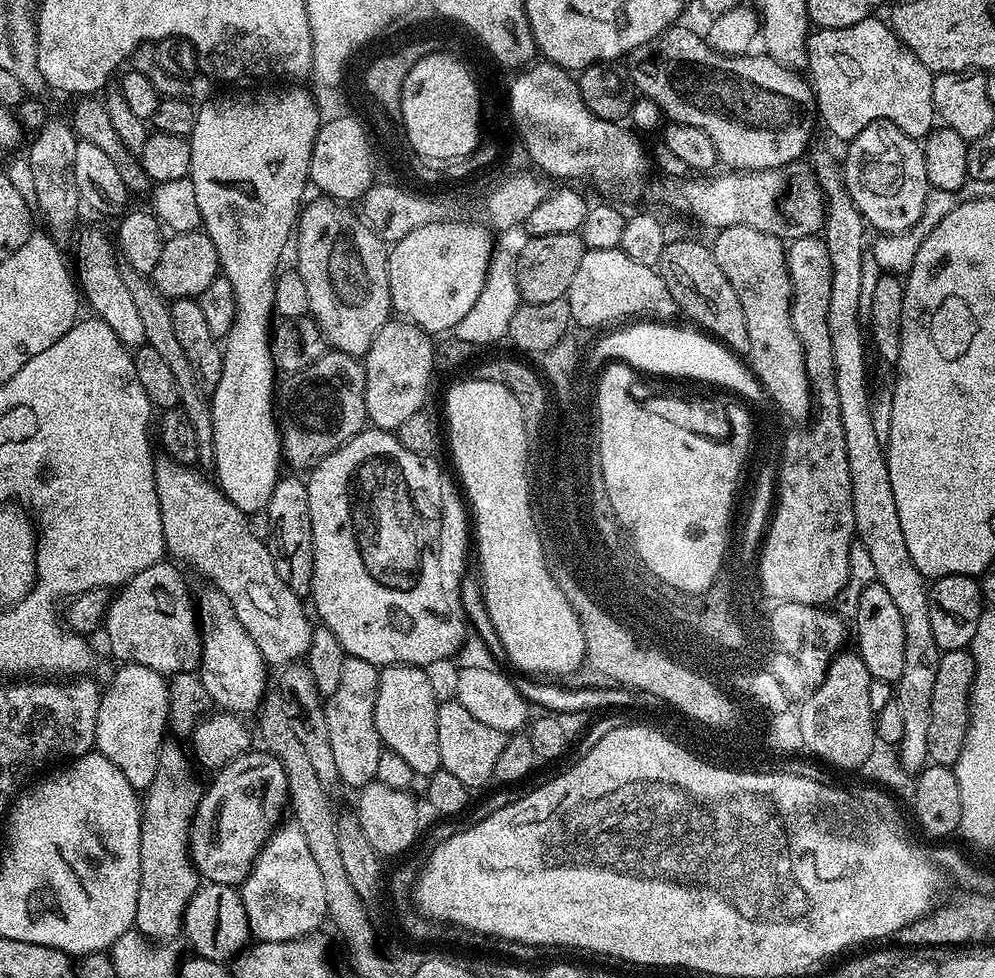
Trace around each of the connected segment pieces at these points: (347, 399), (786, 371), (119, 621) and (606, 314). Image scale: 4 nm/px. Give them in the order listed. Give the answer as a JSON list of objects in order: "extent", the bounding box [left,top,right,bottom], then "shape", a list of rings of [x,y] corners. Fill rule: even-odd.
[{"extent":[279,350,369,470],"shape":[[[328,350],[321,360],[303,369],[295,380],[279,425],[282,456],[296,468],[311,470],[347,440],[365,431],[369,418],[364,397],[364,365],[355,356]]]},{"extent":[710,224,806,410],"shape":[[[745,224],[719,229],[715,236],[716,241],[710,244],[712,253],[718,266],[722,266],[722,274],[730,278],[730,286],[734,286],[738,302],[742,302],[742,314],[746,314],[746,330],[750,333],[750,350],[746,360],[752,375],[759,380],[761,389],[767,395],[768,392],[772,395],[777,409],[790,410],[802,406],[806,402],[804,348],[792,330],[792,283],[788,273],[785,241],[770,234],[762,234],[762,230],[754,230],[754,226]]]},{"extent":[103,562,202,674],"shape":[[[161,562],[139,572],[134,579],[111,597],[108,614],[104,618],[103,631],[108,631],[108,644],[114,655],[124,664],[146,666],[161,674],[196,672],[202,659],[202,628],[194,607],[194,596],[188,593],[184,576],[175,568],[175,563]]]},{"extent":[567,248,678,328],"shape":[[[619,248],[585,251],[568,287],[567,302],[573,321],[584,328],[629,318],[672,318],[678,309],[659,271],[626,258]]]}]

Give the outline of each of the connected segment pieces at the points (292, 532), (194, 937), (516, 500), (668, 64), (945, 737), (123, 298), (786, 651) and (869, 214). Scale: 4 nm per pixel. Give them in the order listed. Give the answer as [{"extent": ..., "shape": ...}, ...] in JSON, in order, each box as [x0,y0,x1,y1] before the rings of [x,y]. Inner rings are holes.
[{"extent":[267,475,314,594],"shape":[[[281,475],[274,486],[274,494],[268,503],[270,516],[270,536],[267,545],[272,551],[274,570],[298,594],[304,594],[312,587],[314,570],[314,542],[312,541],[312,523],[310,522],[310,494],[307,483],[296,476]]]},{"extent":[183,883,250,961],"shape":[[[205,883],[196,889],[184,911],[183,935],[188,935],[192,952],[207,960],[235,961],[249,947],[250,933],[246,906],[240,897],[240,888],[230,884]]]},{"extent":[446,380,583,676],"shape":[[[464,380],[461,384],[456,384],[448,392],[448,420],[446,416],[446,440],[452,444],[452,460],[456,463],[456,468],[460,471],[459,483],[464,483],[463,491],[466,493],[467,503],[470,505],[471,515],[474,517],[474,540],[496,540],[496,558],[478,558],[478,575],[484,585],[484,601],[486,610],[494,622],[496,640],[504,647],[504,652],[521,668],[524,672],[535,672],[540,676],[544,674],[566,674],[568,668],[573,668],[576,660],[580,660],[582,645],[580,644],[580,631],[583,629],[576,626],[576,620],[572,620],[572,612],[568,612],[568,604],[564,604],[564,596],[552,588],[552,580],[548,580],[548,572],[544,572],[544,564],[540,564],[540,548],[536,548],[536,532],[532,532],[532,524],[528,524],[528,500],[524,493],[524,419],[522,418],[522,406],[518,406],[518,398],[506,390],[498,382],[481,380]]]},{"extent":[626,26,818,172],"shape":[[[673,26],[666,29],[661,36],[654,37],[650,42],[646,42],[642,46],[638,46],[626,57],[626,67],[630,78],[634,82],[637,93],[639,95],[650,98],[654,102],[658,102],[658,106],[664,111],[665,117],[669,121],[677,124],[685,124],[686,126],[698,126],[702,130],[706,130],[706,134],[710,134],[710,142],[714,142],[714,150],[716,151],[716,159],[725,169],[739,170],[741,172],[761,172],[767,168],[781,168],[787,164],[795,164],[801,159],[800,156],[808,148],[808,143],[812,140],[812,131],[815,130],[816,124],[818,128],[818,113],[816,110],[816,94],[812,91],[812,85],[799,71],[786,68],[772,59],[767,54],[759,54],[760,56],[752,56],[753,54],[745,54],[743,56],[723,56],[720,52],[716,52],[709,46],[707,39],[703,35],[700,36],[696,32],[691,32],[688,28],[680,28],[681,26]]]},{"extent":[928,648,975,766],"shape":[[[959,648],[941,655],[938,674],[934,674],[934,690],[930,694],[928,715],[928,758],[933,764],[952,766],[956,763],[968,729],[968,698],[975,674],[971,651]]]},{"extent":[74,228,146,350],"shape":[[[92,228],[89,232],[84,232],[76,240],[76,268],[74,264],[74,272],[78,277],[78,288],[82,293],[83,299],[93,308],[95,315],[99,319],[106,322],[106,326],[110,326],[110,330],[114,330],[114,334],[129,349],[135,350],[144,344],[146,338],[146,330],[142,326],[142,317],[138,315],[138,306],[134,303],[134,297],[130,294],[130,290],[126,290],[126,282],[122,282],[120,277],[121,265],[116,264],[116,252],[113,243],[107,240],[102,233]]]},{"extent":[771,602,845,686],"shape":[[[784,602],[778,606],[775,617],[771,619],[771,624],[775,625],[777,649],[785,657],[792,656],[808,686],[818,685],[822,678],[826,678],[826,670],[845,647],[845,621],[835,611],[828,611],[832,610],[815,604]]]},{"extent":[842,120,930,234],"shape":[[[872,120],[857,136],[847,141],[848,153],[842,159],[844,185],[850,198],[880,234],[904,232],[922,216],[922,206],[930,191],[924,149],[888,120]]]}]

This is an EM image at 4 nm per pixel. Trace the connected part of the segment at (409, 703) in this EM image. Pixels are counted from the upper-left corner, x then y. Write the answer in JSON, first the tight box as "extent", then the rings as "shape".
{"extent":[374,664,441,778],"shape":[[[390,664],[380,668],[378,698],[374,702],[374,726],[380,743],[414,770],[417,777],[427,778],[441,771],[438,754],[438,695],[423,667],[415,664]]]}

